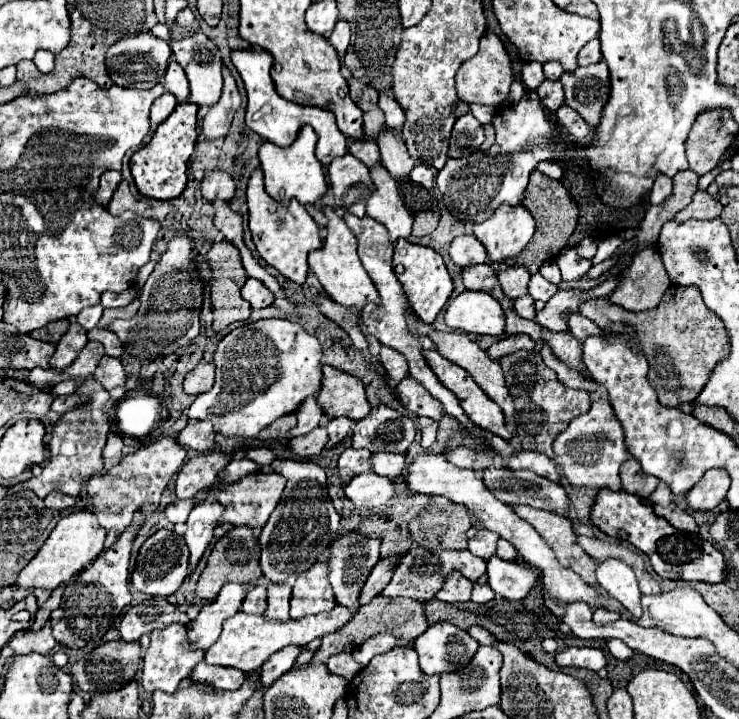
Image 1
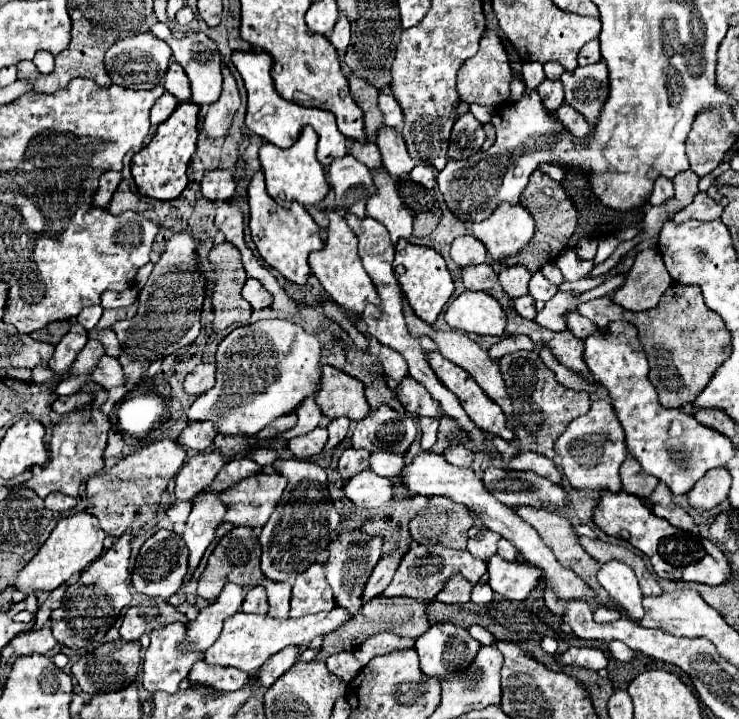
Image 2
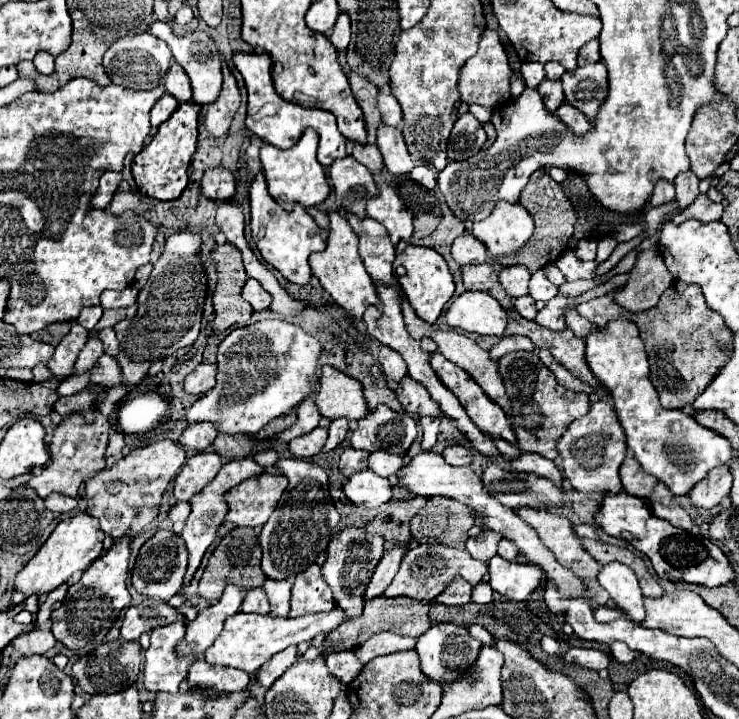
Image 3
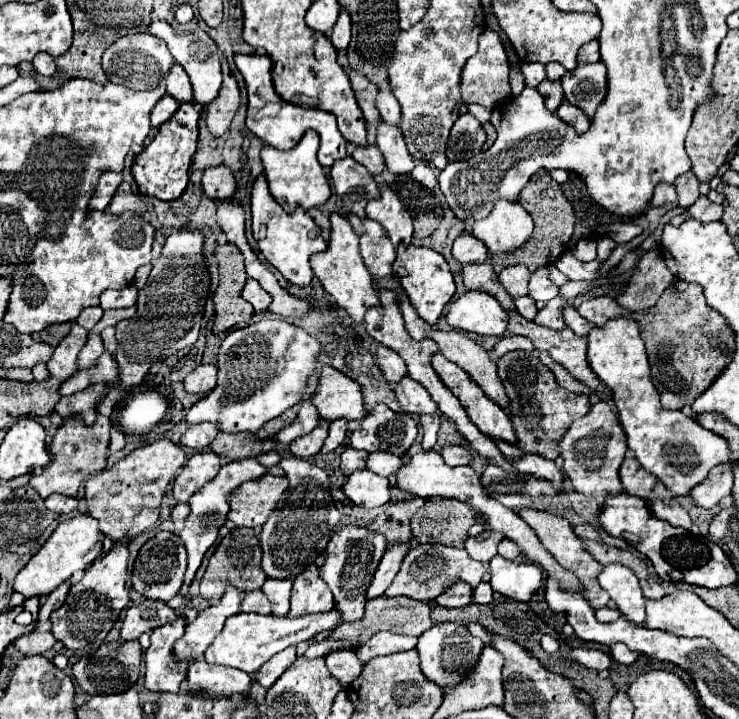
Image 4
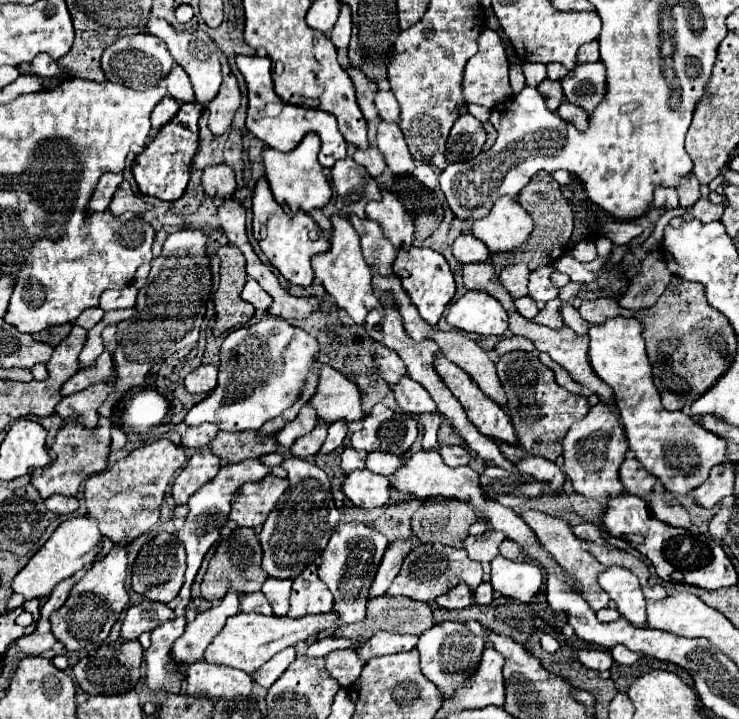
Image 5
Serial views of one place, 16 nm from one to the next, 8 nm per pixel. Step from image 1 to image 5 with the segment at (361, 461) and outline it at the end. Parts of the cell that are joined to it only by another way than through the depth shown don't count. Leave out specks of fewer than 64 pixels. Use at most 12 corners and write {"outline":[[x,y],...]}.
{"outline":[[346,448],[342,452],[344,472],[364,468],[368,452]]}

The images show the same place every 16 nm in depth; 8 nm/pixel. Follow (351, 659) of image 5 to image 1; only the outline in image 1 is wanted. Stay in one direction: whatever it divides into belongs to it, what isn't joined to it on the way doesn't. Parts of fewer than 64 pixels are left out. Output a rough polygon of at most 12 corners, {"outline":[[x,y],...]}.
{"outline":[[350,652],[328,658],[336,676],[352,680],[362,666]]}

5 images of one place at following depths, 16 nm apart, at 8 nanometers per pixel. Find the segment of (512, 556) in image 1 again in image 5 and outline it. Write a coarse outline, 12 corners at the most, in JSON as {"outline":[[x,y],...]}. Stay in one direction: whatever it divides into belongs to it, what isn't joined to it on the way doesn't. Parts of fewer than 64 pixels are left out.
{"outline":[[504,540],[500,554],[510,560],[518,560],[522,550],[516,542]]}

